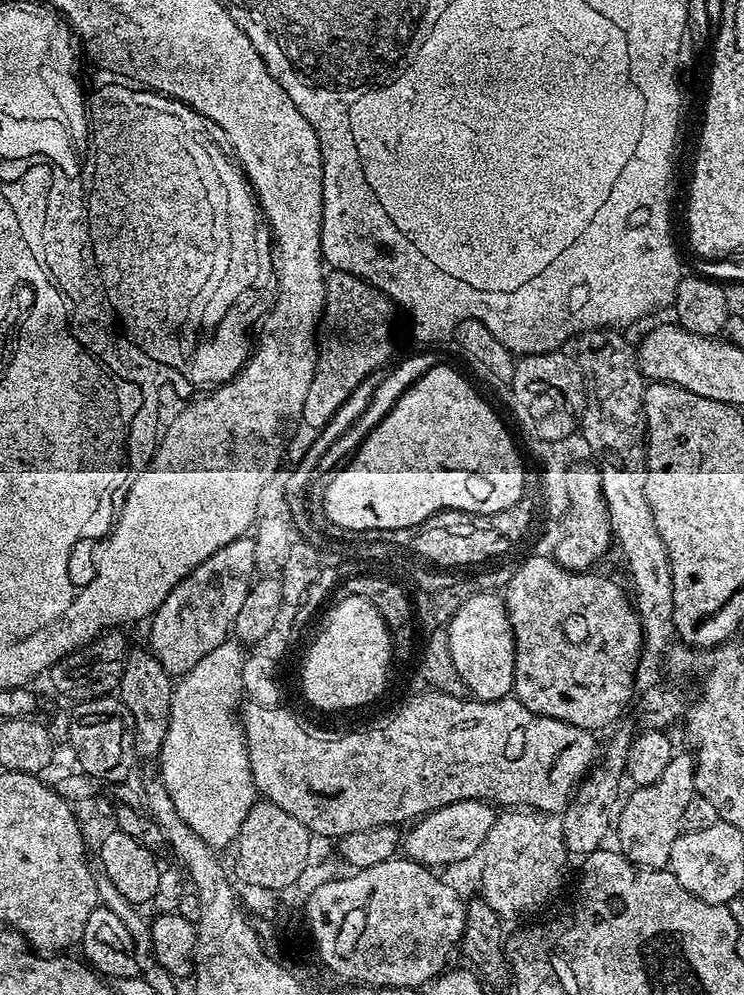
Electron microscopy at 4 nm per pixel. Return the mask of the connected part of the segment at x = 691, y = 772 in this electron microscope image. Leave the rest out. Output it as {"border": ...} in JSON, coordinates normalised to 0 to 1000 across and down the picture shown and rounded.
{"border":[[[907,757],[894,777],[874,790],[853,791],[837,805],[825,828],[825,840],[833,843],[832,855],[848,868],[862,872],[897,871],[906,843],[918,835],[917,817],[935,799],[935,770],[929,757]]]}

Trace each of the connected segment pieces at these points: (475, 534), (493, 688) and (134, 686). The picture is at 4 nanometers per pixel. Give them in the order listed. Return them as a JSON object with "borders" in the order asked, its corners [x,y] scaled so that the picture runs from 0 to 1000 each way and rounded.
{"borders":[[[[597,512],[587,515],[566,527],[556,530],[538,531],[536,537],[507,537],[501,534],[503,543],[522,543],[522,545],[540,545],[540,547],[551,547],[556,551],[562,551],[562,555],[575,555],[578,561],[586,563],[586,571],[597,573],[598,571],[610,571],[613,569],[638,570],[645,561],[655,564],[663,564],[665,559],[677,556],[683,547],[681,540],[673,539],[664,533],[640,533],[630,528],[630,516],[621,514],[610,514],[608,512]]],[[[641,594],[630,598],[609,617],[599,630],[605,661],[616,669],[621,685],[641,704],[676,704],[694,686],[694,642],[685,629],[676,598],[665,594]]],[[[179,650],[173,654],[172,664],[167,667],[167,676],[161,682],[159,701],[177,719],[184,761],[214,761],[223,746],[223,734],[228,730],[233,690],[233,680],[227,679],[212,665],[212,661],[207,661],[198,650]]]]}

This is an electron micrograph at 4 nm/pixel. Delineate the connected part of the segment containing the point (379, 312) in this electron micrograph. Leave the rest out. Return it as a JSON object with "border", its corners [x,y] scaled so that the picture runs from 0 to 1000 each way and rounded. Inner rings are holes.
{"border":[[[448,272],[435,283],[435,317],[427,327],[427,353],[425,371],[417,384],[417,393],[411,395],[411,404],[406,404],[403,422],[418,432],[427,432],[449,420],[449,412],[470,400],[470,392],[481,384],[492,381],[499,374],[512,373],[516,365],[527,358],[527,313],[530,307],[515,293],[501,289],[493,281],[472,277],[469,273]]]}

